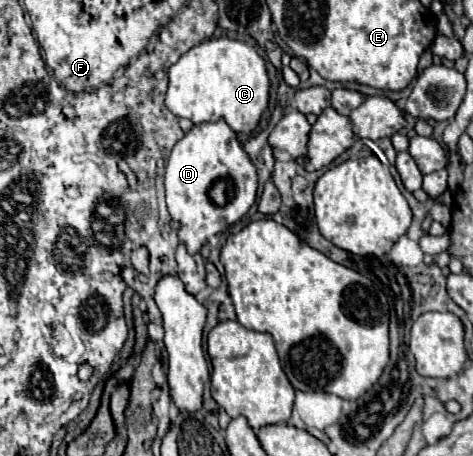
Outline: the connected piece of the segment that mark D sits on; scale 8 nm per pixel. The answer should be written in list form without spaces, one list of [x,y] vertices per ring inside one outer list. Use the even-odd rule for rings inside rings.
[[[226,120],[194,124],[192,130],[186,132],[184,138],[178,140],[176,146],[172,148],[172,154],[170,154],[168,162],[166,162],[164,182],[166,182],[166,204],[168,204],[168,212],[170,212],[172,220],[178,222],[178,238],[186,244],[186,248],[188,248],[190,254],[198,252],[202,248],[202,244],[212,234],[218,234],[218,232],[226,230],[228,226],[232,226],[236,220],[240,220],[250,210],[250,206],[254,204],[256,190],[258,190],[256,166],[250,162],[250,156],[246,154],[246,150],[242,148],[242,144],[236,138],[236,132],[226,124]],[[216,182],[224,182],[226,184],[228,200],[226,200],[224,206],[216,206],[212,202],[212,198],[208,196],[208,190]]]

